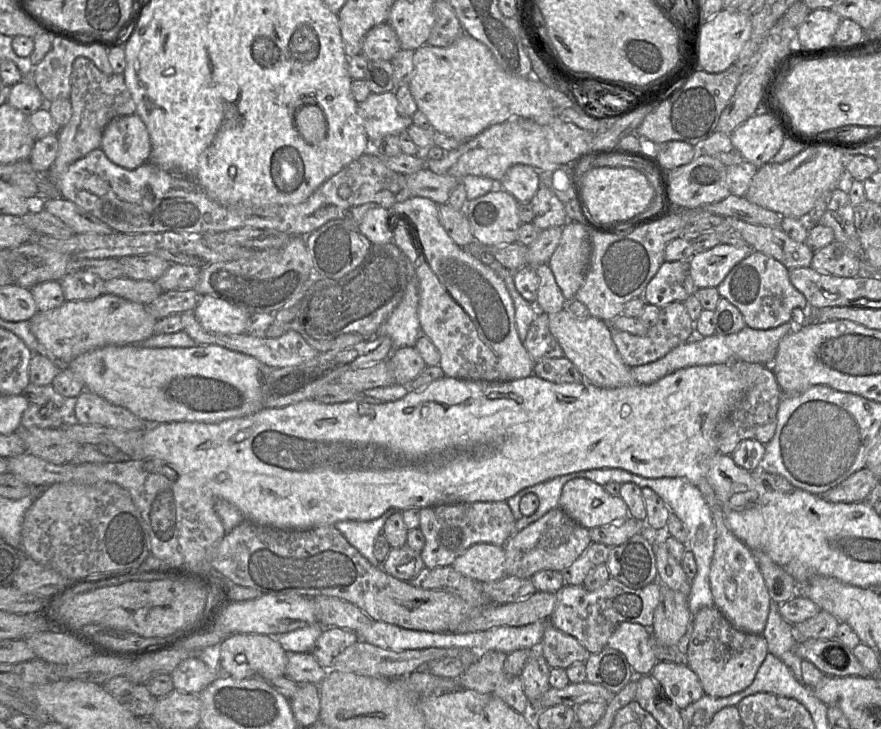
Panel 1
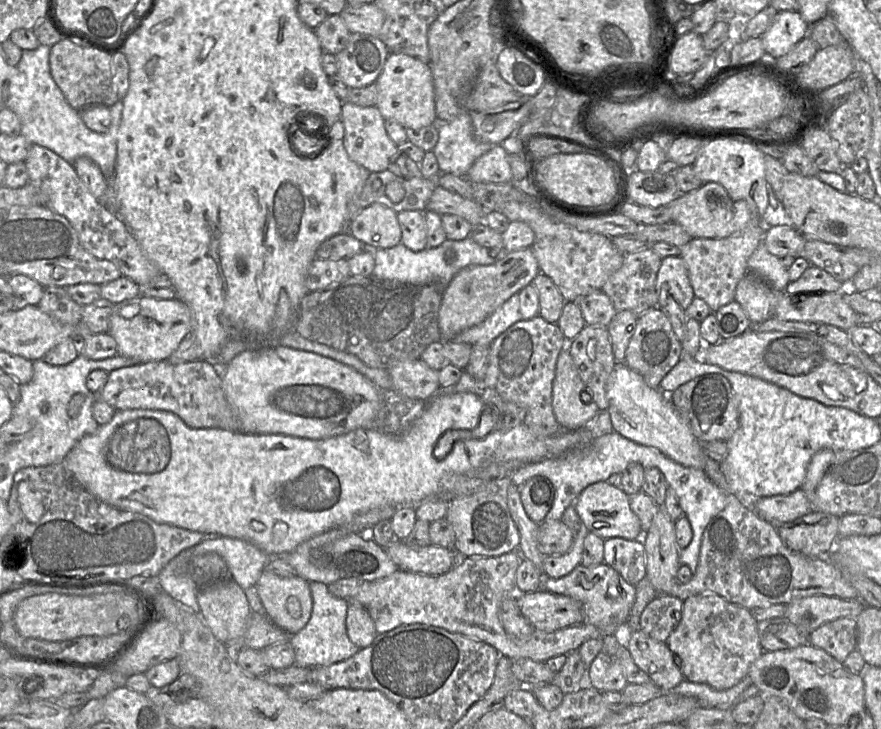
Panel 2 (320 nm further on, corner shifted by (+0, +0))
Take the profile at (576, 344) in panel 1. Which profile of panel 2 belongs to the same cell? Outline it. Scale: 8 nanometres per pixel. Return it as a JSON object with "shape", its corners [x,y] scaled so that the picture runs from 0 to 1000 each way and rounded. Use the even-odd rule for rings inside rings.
{"shape":[[[699,497],[688,528],[688,542],[697,593],[724,609],[746,615],[778,641],[799,643],[801,631],[798,608],[788,597],[758,540],[748,532],[737,531],[729,514],[714,505],[709,497]]]}

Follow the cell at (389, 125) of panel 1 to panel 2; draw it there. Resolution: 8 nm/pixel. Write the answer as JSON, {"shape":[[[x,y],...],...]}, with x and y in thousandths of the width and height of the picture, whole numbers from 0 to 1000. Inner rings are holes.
{"shape":[[[395,139],[388,141],[388,163],[390,170],[389,199],[396,217],[411,226],[420,236],[434,236],[440,230],[443,217],[452,207],[440,187],[437,163],[427,145],[406,145]]]}

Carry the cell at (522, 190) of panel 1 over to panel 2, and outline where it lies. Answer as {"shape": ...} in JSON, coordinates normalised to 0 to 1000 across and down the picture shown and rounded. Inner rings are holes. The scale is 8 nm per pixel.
{"shape":[[[569,198],[561,199],[539,221],[528,243],[535,250],[580,251],[582,240],[577,209]]]}

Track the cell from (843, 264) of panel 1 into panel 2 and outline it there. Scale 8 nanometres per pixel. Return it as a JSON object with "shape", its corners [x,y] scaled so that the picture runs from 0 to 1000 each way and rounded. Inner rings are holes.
{"shape":[[[921,364],[891,395],[894,405],[919,401],[958,401],[964,387],[955,388],[936,370]]]}

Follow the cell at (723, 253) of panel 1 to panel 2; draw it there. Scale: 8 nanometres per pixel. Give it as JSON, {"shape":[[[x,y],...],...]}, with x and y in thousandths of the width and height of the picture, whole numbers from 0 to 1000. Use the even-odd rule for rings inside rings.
{"shape":[[[898,307],[869,311],[866,325],[871,343],[882,353],[910,351],[914,329],[915,325]]]}

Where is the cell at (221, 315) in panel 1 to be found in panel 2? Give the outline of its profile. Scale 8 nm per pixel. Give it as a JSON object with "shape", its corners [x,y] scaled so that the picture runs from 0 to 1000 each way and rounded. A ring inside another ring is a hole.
{"shape":[[[159,403],[129,417],[121,457],[133,471],[133,487],[166,498],[190,494],[218,450],[218,429],[210,416],[202,410],[177,410]]]}

